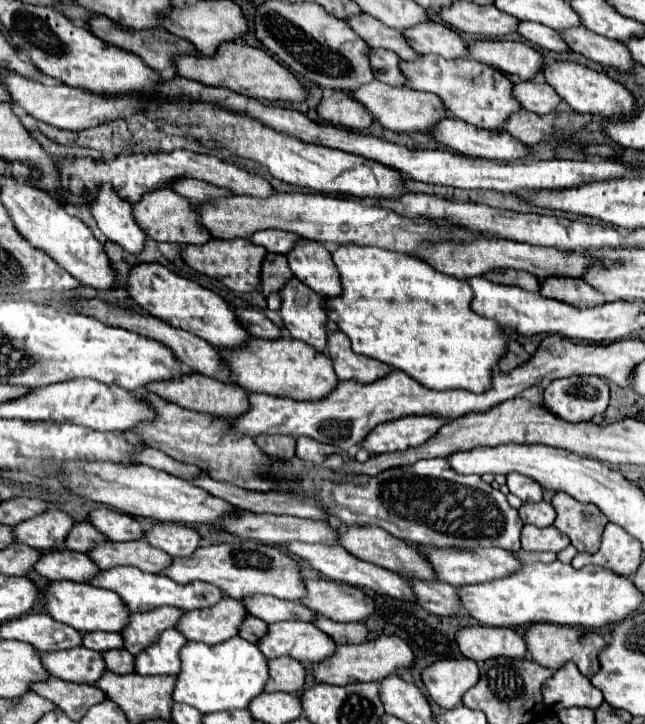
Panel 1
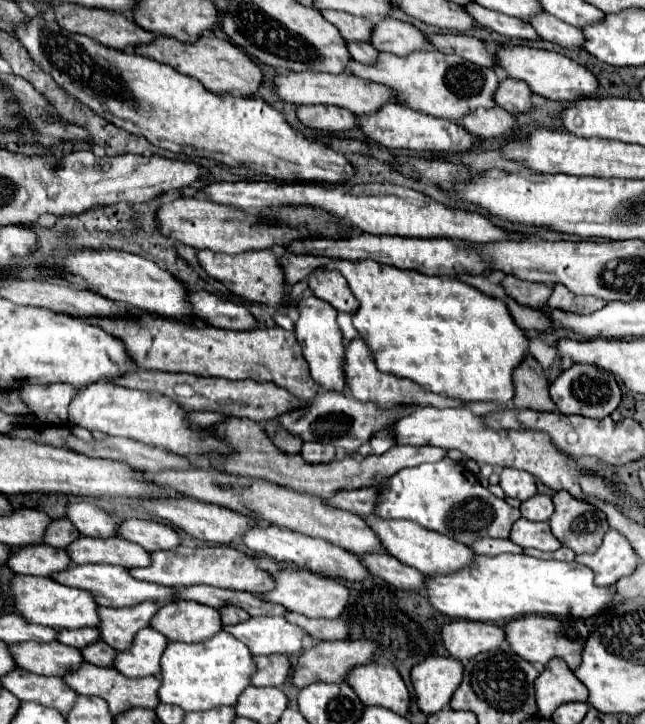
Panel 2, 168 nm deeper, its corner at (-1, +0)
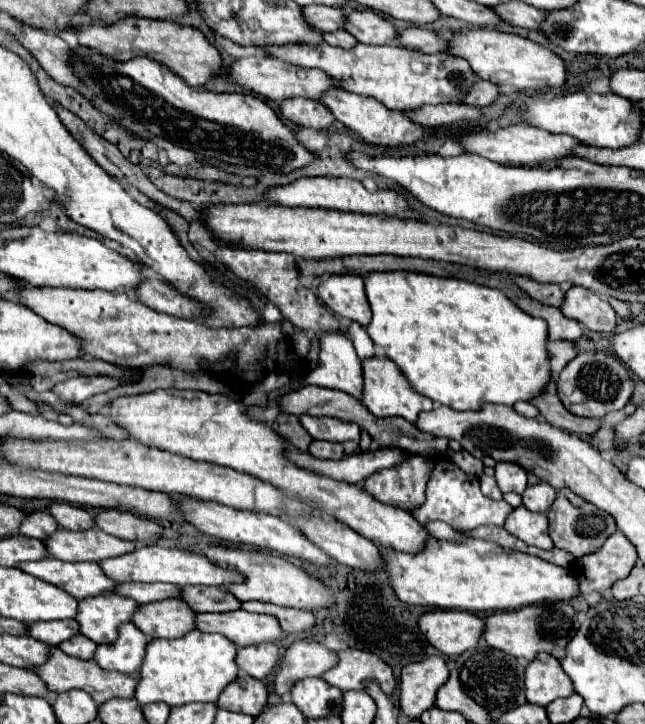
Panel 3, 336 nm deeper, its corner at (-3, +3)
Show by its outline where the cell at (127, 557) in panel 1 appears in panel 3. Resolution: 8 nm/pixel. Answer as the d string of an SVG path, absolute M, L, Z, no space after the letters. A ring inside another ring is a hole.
M98 527L82 533L56 529L56 533L44 539L44 545L48 555L60 561L102 561L136 549L136 543L112 537Z

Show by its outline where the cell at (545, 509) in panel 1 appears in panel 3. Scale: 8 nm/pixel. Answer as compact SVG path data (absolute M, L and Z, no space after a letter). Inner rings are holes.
M538 483L528 487L524 493L524 507L536 513L546 513L556 499L556 491L548 483Z

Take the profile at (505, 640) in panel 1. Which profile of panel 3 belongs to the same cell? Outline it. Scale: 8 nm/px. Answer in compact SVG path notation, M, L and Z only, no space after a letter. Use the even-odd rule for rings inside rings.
M428 611L418 619L420 631L440 653L452 657L476 647L484 631L484 621L468 611Z

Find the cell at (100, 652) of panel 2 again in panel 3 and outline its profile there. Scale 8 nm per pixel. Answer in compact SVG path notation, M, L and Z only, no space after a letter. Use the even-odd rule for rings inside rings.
M74 635L72 639L58 645L66 655L74 655L80 659L92 659L92 651L96 651L96 643L90 639L84 639L82 635Z

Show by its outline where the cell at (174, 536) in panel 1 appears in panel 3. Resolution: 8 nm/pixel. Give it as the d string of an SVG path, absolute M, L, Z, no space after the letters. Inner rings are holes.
M100 509L94 515L94 523L98 529L128 541L154 541L164 533L160 523L120 509Z

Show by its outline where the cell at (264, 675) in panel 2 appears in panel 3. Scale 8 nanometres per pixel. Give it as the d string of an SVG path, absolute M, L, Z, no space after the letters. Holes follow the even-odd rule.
M274 643L240 647L236 653L236 665L242 673L248 673L254 679L266 679L278 665L278 647Z

